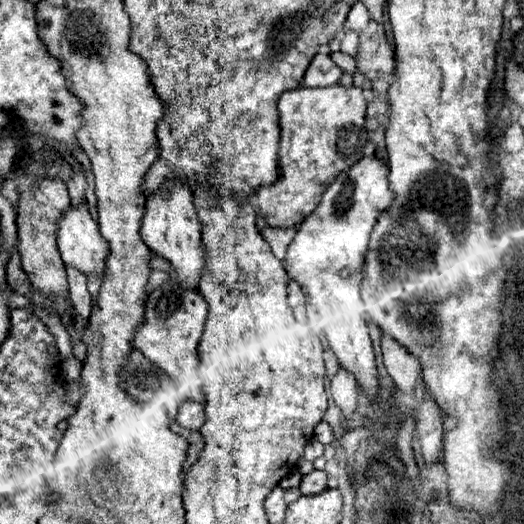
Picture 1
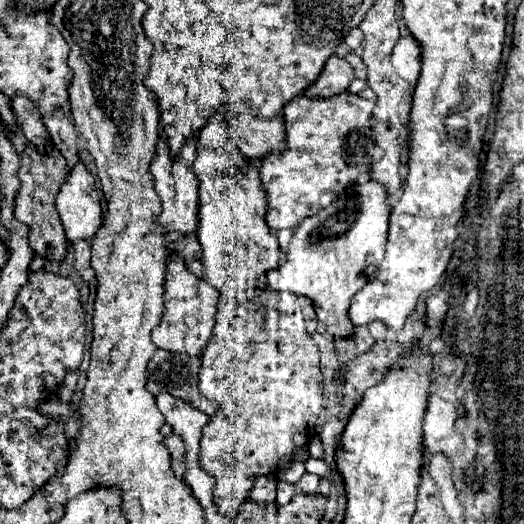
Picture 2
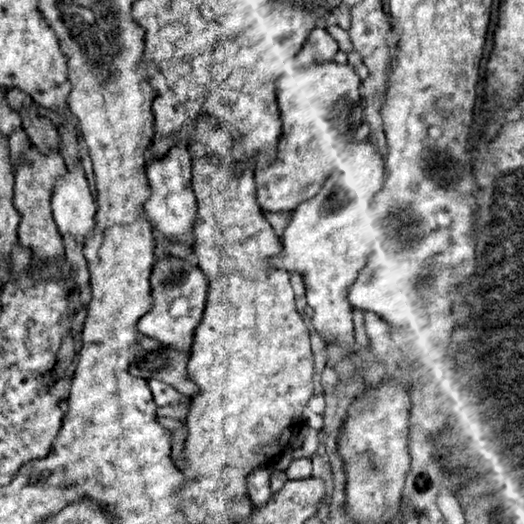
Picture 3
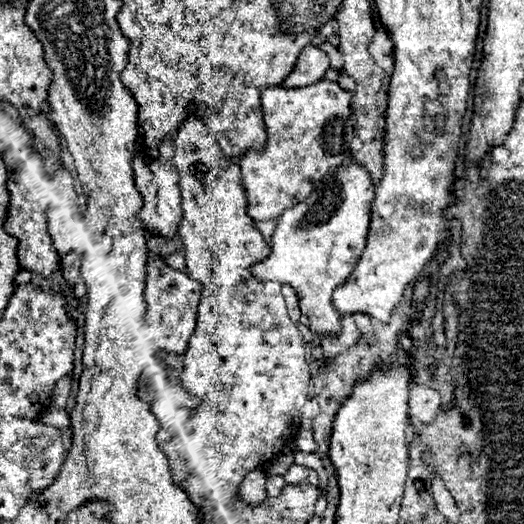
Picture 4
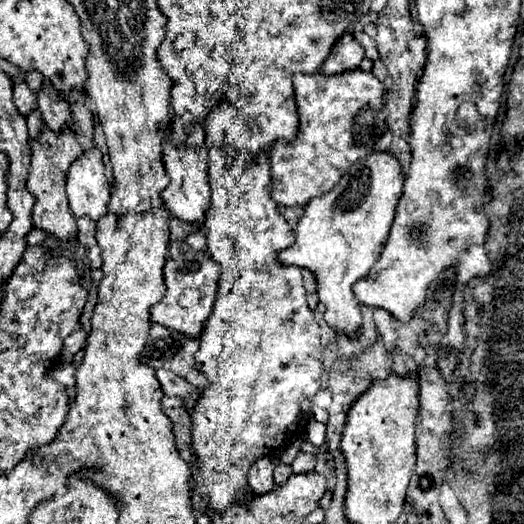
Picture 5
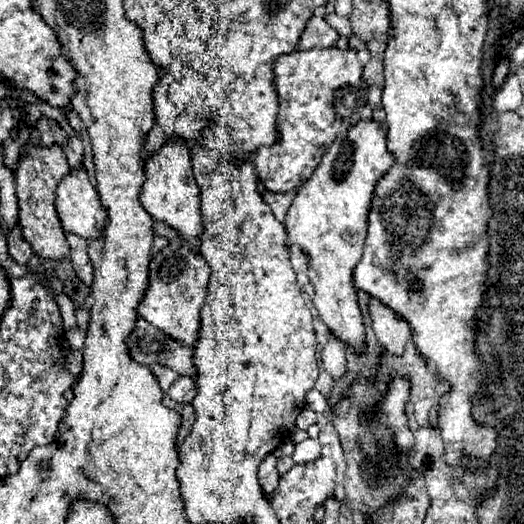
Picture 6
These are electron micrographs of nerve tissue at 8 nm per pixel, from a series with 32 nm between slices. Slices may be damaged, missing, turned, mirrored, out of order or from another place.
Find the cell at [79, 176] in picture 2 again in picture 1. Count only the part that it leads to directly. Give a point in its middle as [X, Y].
[83, 249]

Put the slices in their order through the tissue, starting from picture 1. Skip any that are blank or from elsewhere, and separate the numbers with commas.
1, 6, 3, 5, 4, 2

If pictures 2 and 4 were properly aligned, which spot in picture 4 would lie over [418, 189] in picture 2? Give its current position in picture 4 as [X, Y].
[398, 177]

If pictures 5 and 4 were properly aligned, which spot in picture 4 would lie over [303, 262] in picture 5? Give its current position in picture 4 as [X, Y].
[281, 274]

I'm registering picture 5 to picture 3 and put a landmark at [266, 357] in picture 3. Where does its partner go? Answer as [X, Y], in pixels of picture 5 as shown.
[275, 351]

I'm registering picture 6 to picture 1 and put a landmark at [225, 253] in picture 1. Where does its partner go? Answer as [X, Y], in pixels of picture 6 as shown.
[225, 218]

